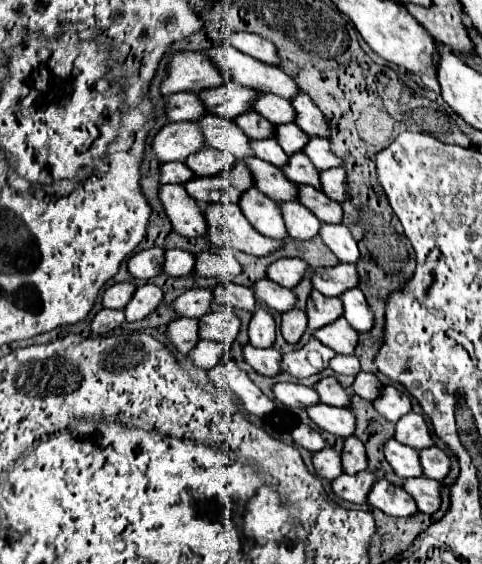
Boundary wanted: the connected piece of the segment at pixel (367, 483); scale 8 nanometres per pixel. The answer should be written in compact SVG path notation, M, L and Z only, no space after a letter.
M364 470L364 472L358 472L358 476L340 474L336 480L330 482L330 486L332 486L332 492L336 496L340 496L342 500L364 504L374 480L376 480L376 476L372 476L372 472L368 472L368 470Z

